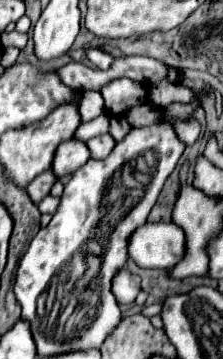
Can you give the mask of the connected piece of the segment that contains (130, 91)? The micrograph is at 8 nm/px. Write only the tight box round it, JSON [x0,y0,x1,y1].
[101,78,147,114]

